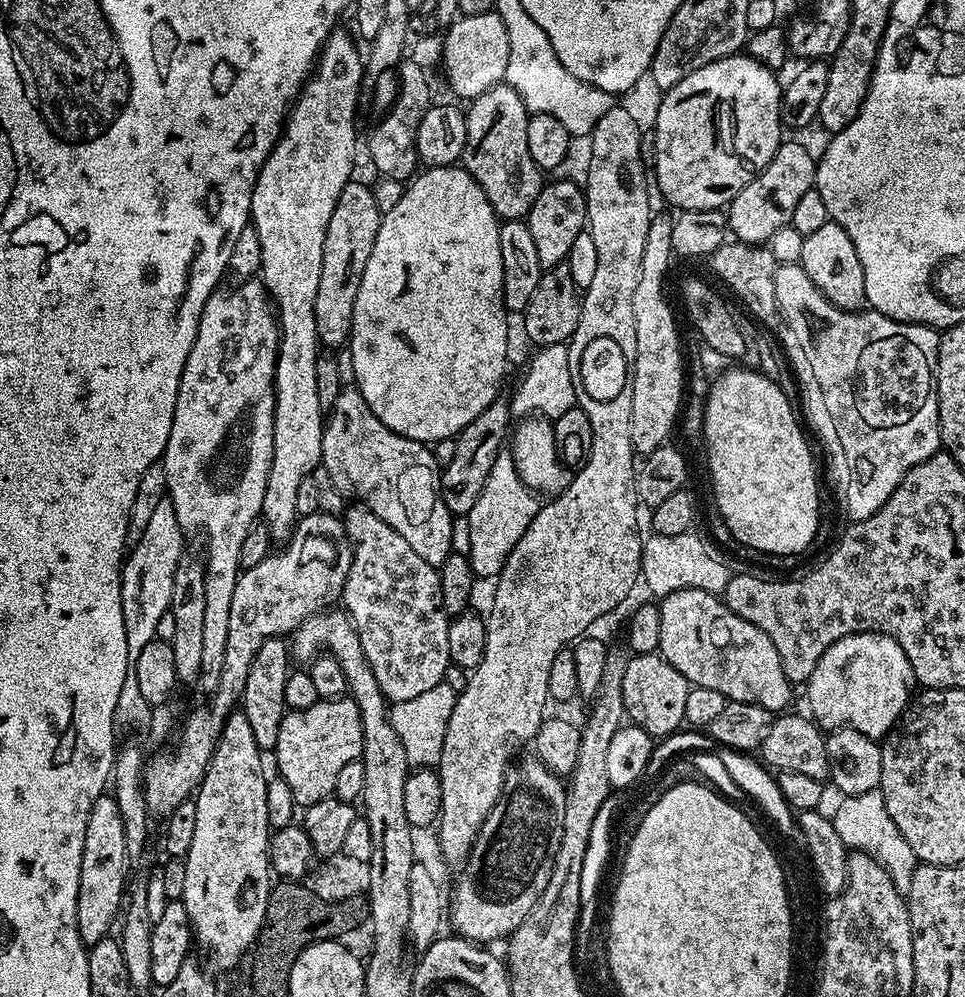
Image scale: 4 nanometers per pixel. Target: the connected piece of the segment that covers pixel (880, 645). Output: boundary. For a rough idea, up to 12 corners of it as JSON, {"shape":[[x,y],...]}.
{"shape":[[885,632],[818,658],[807,711],[821,729],[887,737],[914,695]]}

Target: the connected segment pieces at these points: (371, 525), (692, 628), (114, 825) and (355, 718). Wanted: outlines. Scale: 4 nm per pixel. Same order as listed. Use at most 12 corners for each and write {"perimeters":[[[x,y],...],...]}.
{"perimeters":[[[370,509],[343,611],[390,702],[450,665],[440,573]],[[715,592],[659,601],[658,655],[689,685],[780,714],[774,642]],[[116,797],[86,818],[76,913],[84,945],[113,931],[126,900]],[[351,698],[285,711],[274,757],[305,809],[360,759]]]}

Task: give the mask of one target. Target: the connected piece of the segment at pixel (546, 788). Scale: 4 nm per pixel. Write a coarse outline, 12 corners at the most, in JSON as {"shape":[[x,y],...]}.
{"shape":[[505,774],[450,892],[451,931],[503,941],[550,882],[565,781]]}

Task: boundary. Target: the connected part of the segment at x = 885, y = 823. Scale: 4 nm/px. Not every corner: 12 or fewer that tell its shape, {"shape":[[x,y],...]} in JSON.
{"shape":[[882,794],[831,813],[849,850],[870,854],[907,894],[918,861]]}

